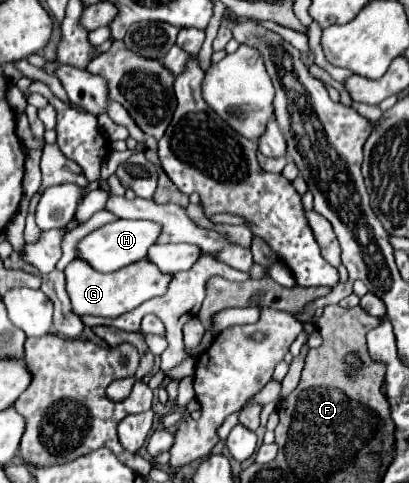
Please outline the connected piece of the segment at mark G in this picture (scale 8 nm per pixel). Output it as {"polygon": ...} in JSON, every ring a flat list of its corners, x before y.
{"polygon":[[73,260,65,268,65,274,67,274,65,290,71,300,71,310,77,316,105,316,105,318,117,318,117,316,133,310,135,306,143,304,149,298,163,296,167,292,167,284,171,280,169,274,163,274,157,266,153,266,151,262,145,262,145,260,123,266,121,270,115,270,111,274,99,274,97,270,91,270,91,266,87,266,87,262]]}

